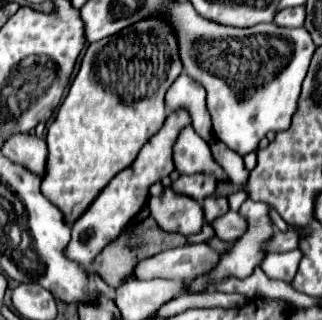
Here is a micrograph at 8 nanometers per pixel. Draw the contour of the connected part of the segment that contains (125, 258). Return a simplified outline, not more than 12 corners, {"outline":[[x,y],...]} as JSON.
{"outline":[[148,218],[94,260],[92,272],[116,288],[136,262],[188,244]]}

